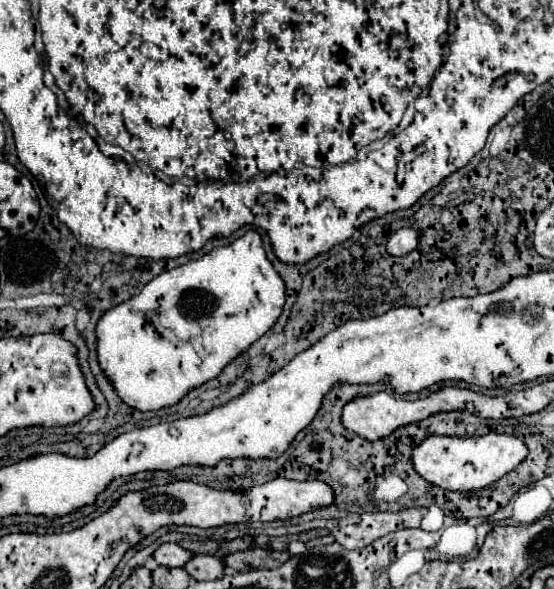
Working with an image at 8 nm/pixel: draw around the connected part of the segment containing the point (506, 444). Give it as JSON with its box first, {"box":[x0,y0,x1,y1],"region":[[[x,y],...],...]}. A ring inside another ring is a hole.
{"box":[412,434,528,490],"region":[[[486,434],[486,436],[428,436],[412,450],[412,466],[426,482],[446,490],[480,490],[494,484],[506,472],[514,470],[528,456],[528,448],[522,440],[510,434]]]}

